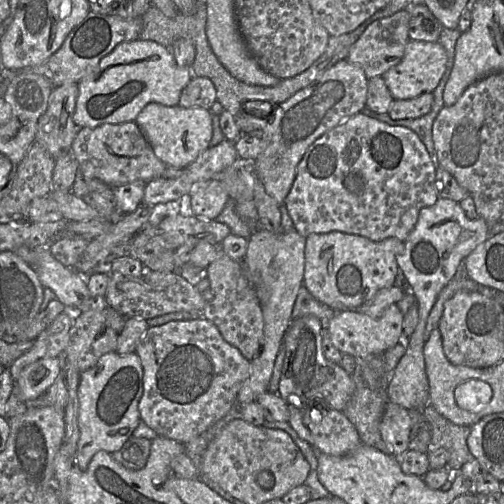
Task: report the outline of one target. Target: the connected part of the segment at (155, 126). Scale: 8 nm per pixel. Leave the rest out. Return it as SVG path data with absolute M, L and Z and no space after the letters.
M151 102L139 112L135 122L149 142L155 155L166 166L176 168L184 168L193 162L209 147L213 135L212 113L210 110L201 107L184 108L179 105L165 106Z

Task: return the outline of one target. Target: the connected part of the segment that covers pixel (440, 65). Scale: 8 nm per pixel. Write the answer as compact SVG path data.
M409 40L401 61L381 77L394 100L407 100L423 93L432 93L446 71L447 54L439 42Z

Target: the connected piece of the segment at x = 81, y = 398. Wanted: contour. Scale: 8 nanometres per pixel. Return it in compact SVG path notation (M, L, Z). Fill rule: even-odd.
M135 352L103 355L97 364L80 373L78 385L78 426L80 431L76 464L86 471L99 451L114 453L120 450L141 422L138 409L143 394L143 368Z

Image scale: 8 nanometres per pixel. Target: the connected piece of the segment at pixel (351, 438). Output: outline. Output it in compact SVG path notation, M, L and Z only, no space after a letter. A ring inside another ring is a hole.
M296 394L289 395L286 403L290 413L289 424L298 436L307 441L316 451L342 456L352 452L362 444L355 426L343 411L323 407L315 400L308 400Z

